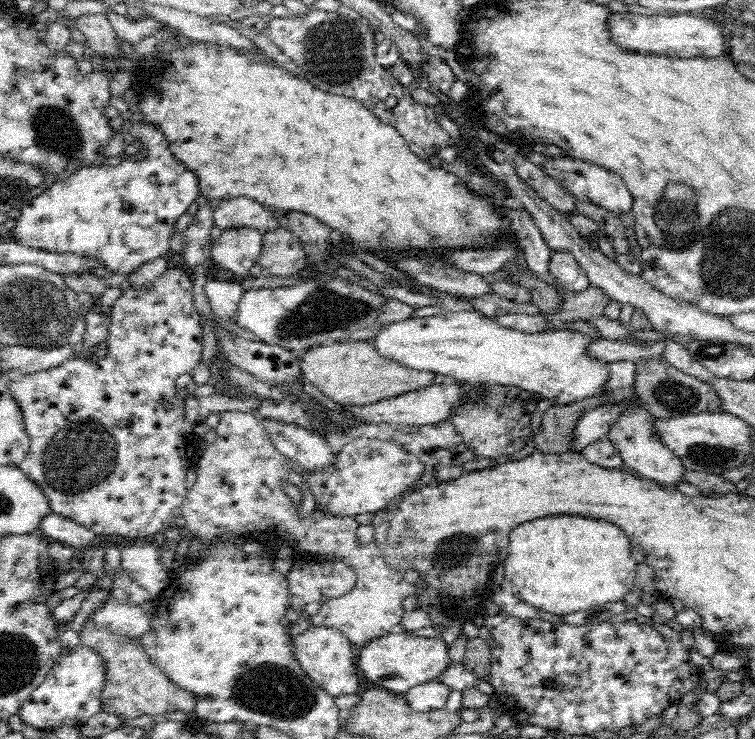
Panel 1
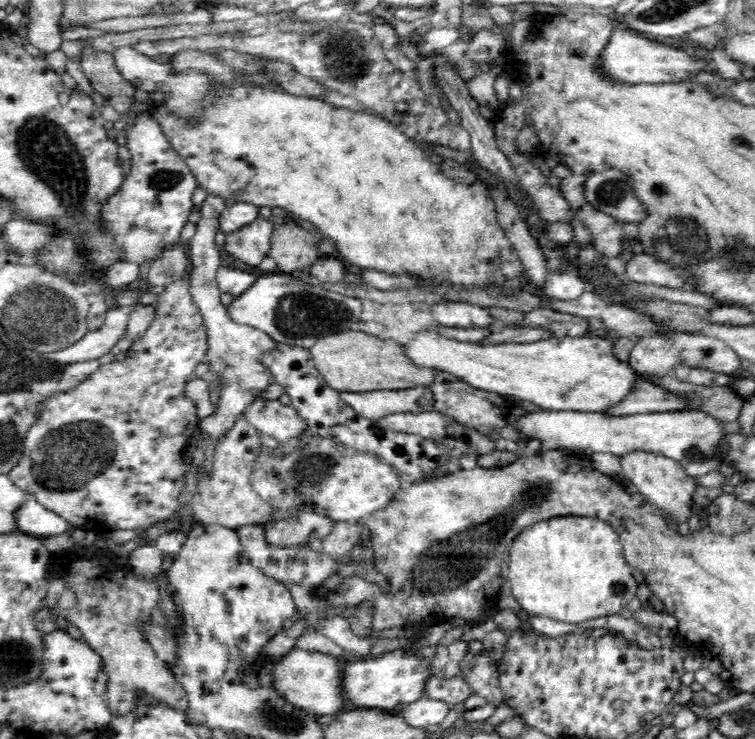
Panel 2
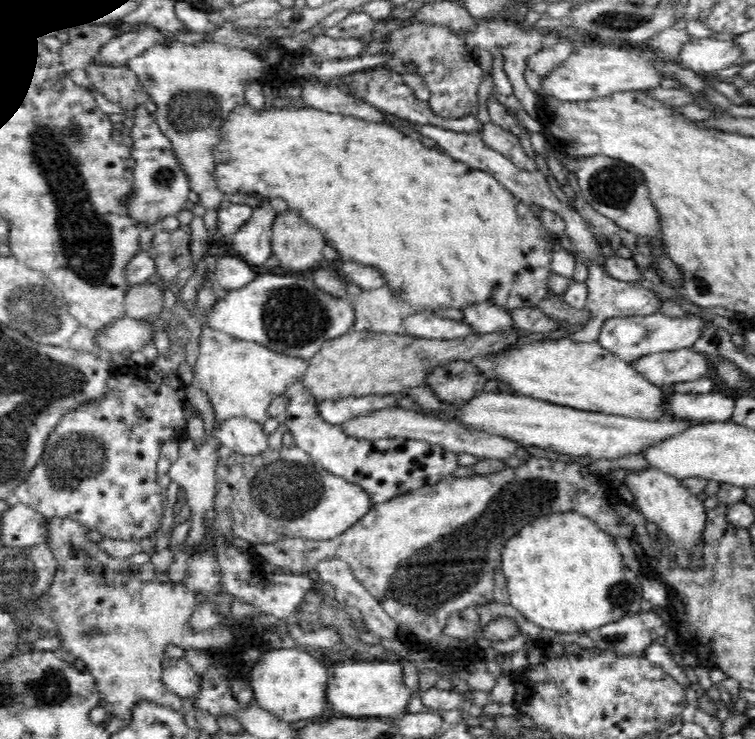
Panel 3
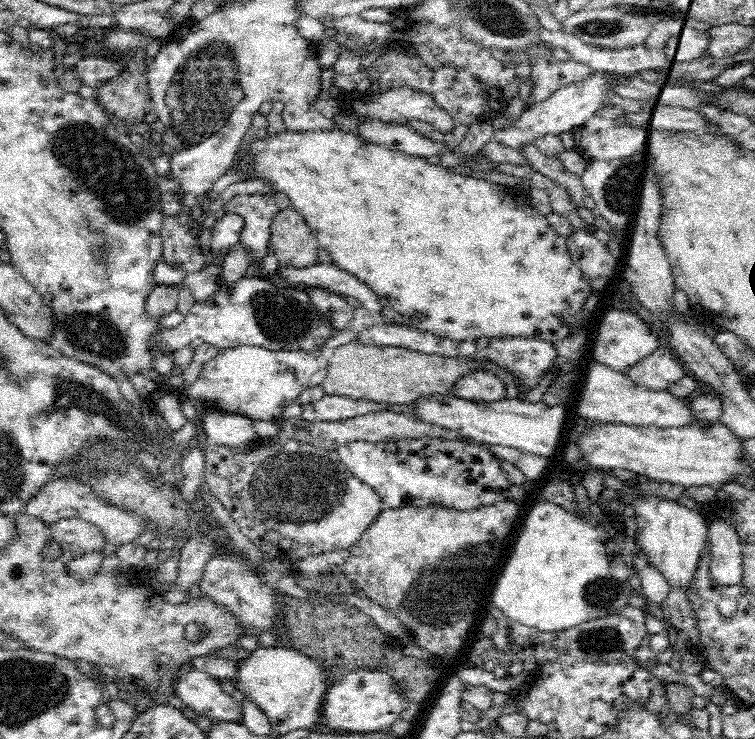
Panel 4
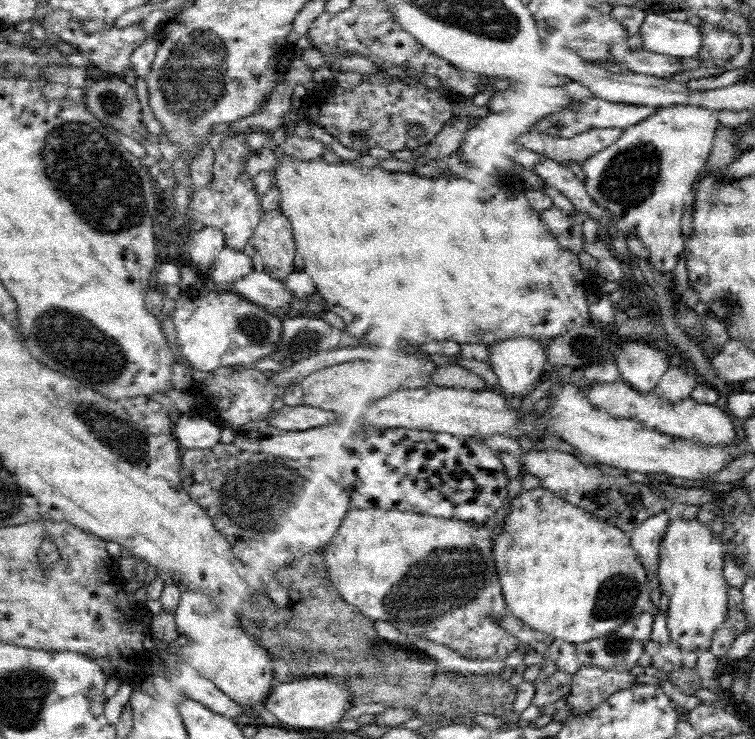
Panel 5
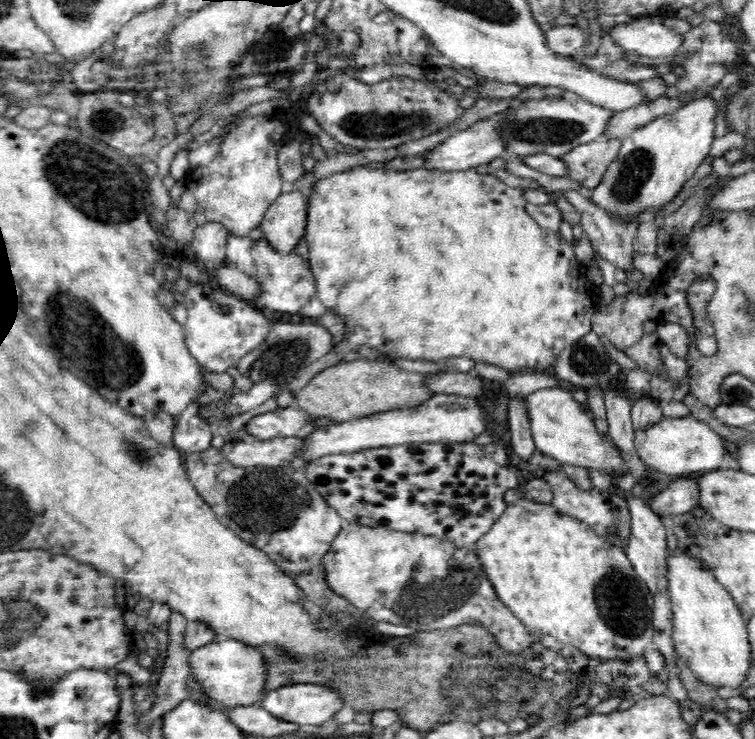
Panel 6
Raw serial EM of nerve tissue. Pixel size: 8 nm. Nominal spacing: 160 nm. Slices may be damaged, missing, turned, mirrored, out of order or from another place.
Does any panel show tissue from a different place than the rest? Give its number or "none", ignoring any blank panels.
none

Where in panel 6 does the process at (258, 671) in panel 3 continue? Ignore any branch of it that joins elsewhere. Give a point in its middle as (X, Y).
(230, 670)

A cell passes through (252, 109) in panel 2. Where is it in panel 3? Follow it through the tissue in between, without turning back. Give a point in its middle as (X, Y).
(446, 234)

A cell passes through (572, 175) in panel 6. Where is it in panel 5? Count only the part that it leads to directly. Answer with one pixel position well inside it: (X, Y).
(574, 150)

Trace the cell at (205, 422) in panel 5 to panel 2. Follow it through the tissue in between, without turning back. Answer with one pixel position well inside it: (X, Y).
(282, 423)

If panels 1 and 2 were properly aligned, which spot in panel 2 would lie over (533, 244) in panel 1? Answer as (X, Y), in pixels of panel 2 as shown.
(518, 255)

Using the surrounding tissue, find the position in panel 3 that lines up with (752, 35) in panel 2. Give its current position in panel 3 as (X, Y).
(745, 39)

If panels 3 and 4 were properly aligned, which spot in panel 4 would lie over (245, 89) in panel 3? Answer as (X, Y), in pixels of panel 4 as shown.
(250, 88)

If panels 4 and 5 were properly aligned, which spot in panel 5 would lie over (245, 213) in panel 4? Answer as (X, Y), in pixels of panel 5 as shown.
(230, 224)

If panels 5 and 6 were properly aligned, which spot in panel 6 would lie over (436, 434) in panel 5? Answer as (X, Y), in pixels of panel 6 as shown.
(441, 446)

